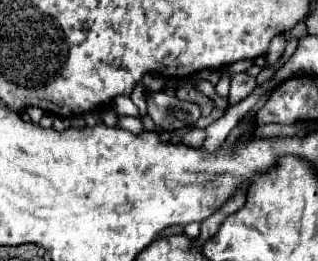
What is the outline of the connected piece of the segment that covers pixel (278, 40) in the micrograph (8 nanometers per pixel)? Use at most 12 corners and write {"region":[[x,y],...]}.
{"region":[[282,35],[271,40],[265,55],[266,66],[281,59],[287,42]]}

